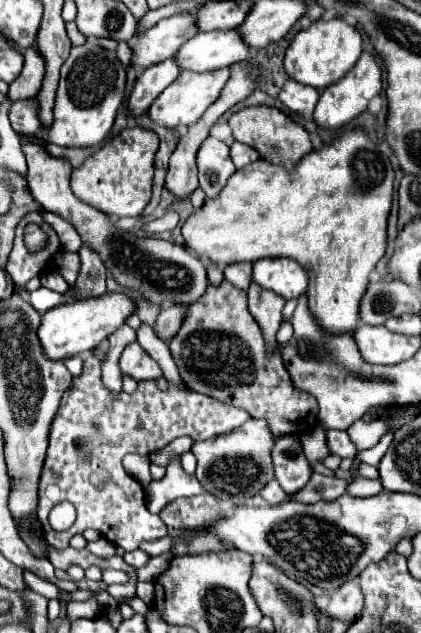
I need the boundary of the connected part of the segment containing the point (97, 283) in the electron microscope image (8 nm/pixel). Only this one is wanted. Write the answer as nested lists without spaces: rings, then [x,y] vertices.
[[[83,245],[79,249],[81,257],[81,267],[79,267],[79,277],[71,285],[73,299],[75,301],[87,301],[105,295],[105,267],[101,259],[97,259],[97,253]]]

